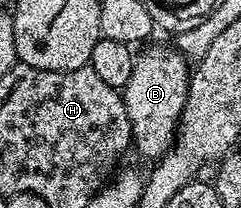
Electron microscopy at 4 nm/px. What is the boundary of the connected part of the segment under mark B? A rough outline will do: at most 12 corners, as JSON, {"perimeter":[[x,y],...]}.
{"perimeter":[[176,47],[136,53],[123,95],[141,156],[173,147],[191,64]]}

